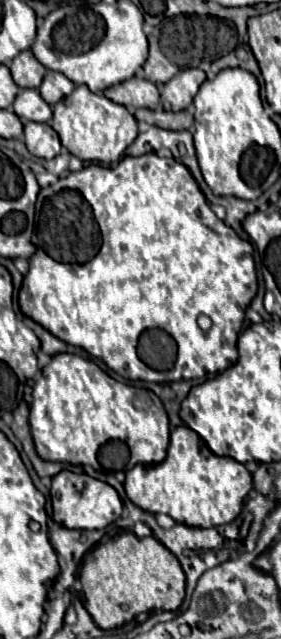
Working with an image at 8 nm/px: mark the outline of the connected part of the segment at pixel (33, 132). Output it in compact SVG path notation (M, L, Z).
M25 122L25 146L33 156L53 158L61 150L61 142L57 132L49 124L41 122Z

